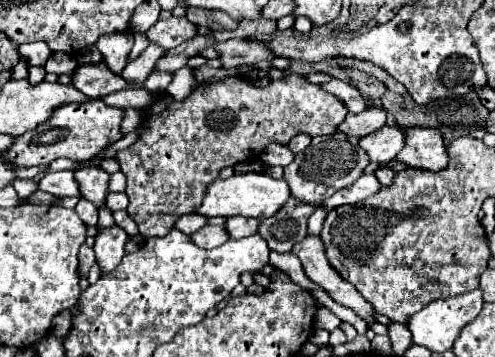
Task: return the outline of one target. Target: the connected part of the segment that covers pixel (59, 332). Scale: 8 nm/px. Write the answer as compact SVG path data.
M67 309L60 312L54 317L51 333L58 338L65 338L71 327L71 311Z

